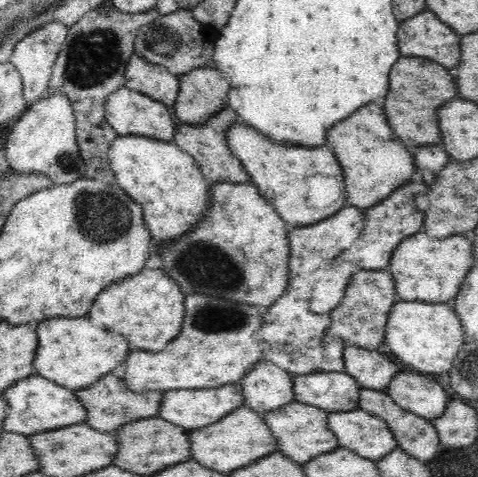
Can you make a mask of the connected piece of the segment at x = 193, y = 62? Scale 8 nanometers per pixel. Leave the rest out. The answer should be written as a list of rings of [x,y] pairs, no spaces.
[[[181,8],[167,15],[160,15],[154,22],[138,29],[135,51],[140,57],[154,64],[166,67],[174,75],[184,75],[200,67],[214,67],[213,54],[219,30],[200,24],[190,10]]]

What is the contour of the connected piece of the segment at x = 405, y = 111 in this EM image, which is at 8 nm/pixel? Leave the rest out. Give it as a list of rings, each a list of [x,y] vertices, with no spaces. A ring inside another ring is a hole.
[[[401,56],[390,69],[389,89],[382,101],[385,118],[393,133],[406,147],[440,145],[438,108],[458,96],[453,71],[430,59]]]

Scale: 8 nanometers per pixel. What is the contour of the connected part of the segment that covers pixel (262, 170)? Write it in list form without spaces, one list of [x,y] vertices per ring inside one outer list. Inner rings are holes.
[[[241,120],[233,123],[225,135],[228,147],[239,157],[249,180],[272,203],[289,228],[319,223],[347,206],[343,170],[327,146],[307,148],[277,144]]]

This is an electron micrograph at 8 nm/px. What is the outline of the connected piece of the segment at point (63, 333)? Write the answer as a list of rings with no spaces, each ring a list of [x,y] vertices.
[[[56,318],[38,324],[38,348],[33,367],[36,374],[72,391],[88,388],[128,356],[124,336],[92,326],[86,318]]]

